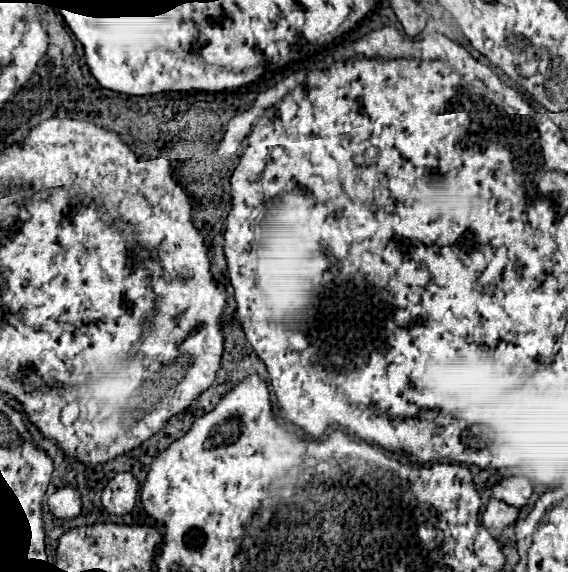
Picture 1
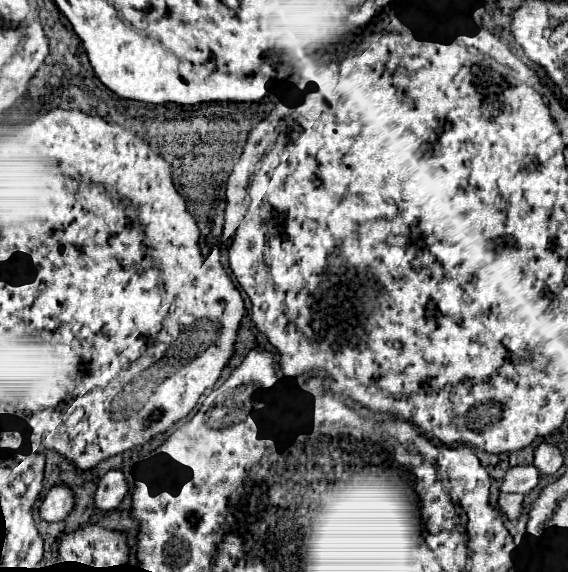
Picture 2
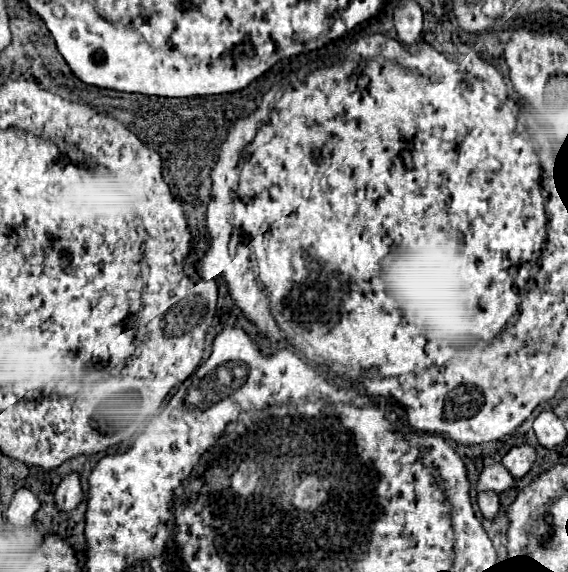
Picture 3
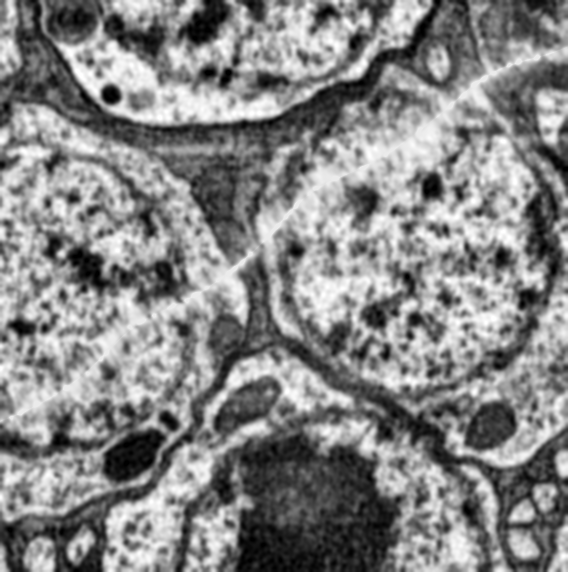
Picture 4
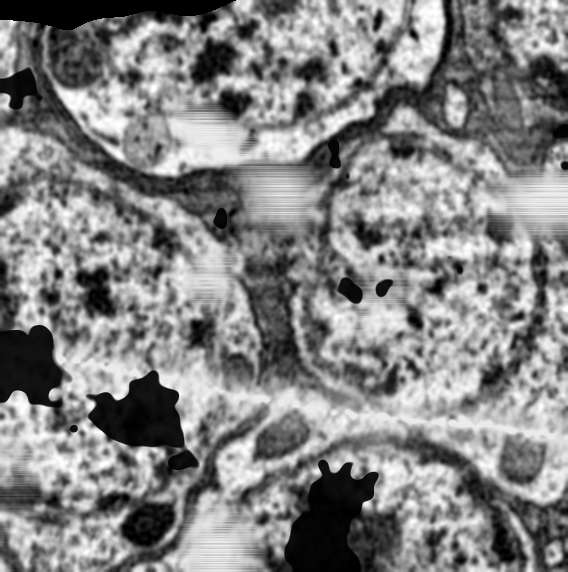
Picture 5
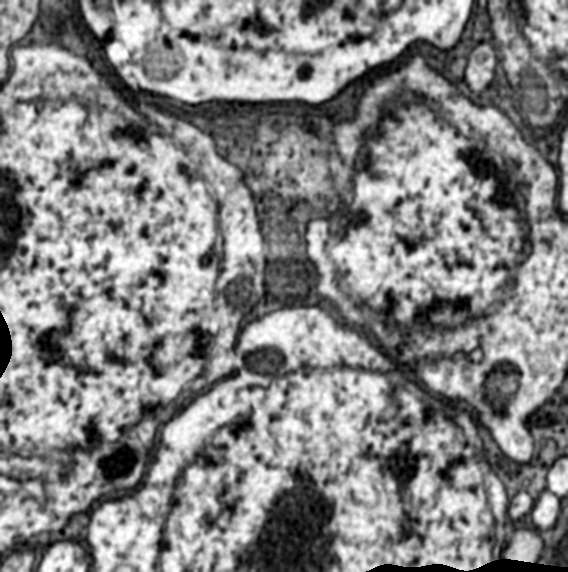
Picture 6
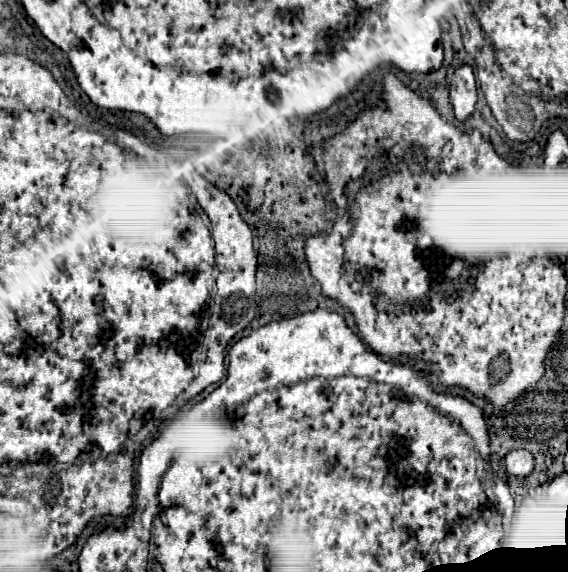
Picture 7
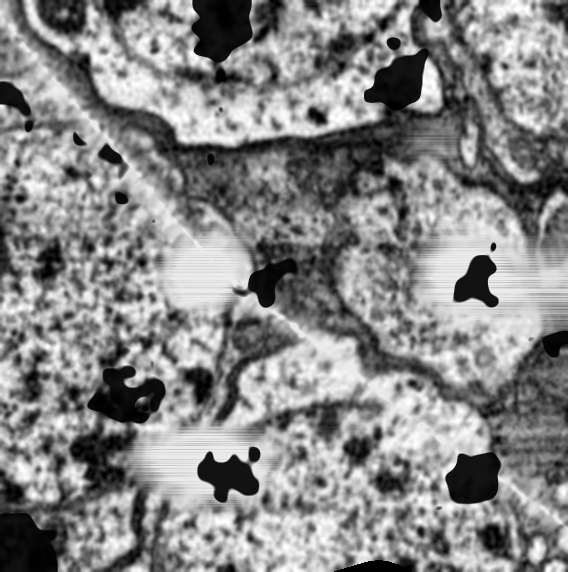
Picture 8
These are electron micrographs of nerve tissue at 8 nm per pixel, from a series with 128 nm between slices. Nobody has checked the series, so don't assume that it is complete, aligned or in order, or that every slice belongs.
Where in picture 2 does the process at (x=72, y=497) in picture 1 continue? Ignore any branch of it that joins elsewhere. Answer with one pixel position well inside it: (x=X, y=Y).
(x=57, y=505)

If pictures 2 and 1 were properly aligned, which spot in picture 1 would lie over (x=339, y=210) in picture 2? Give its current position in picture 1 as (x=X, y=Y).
(x=341, y=229)

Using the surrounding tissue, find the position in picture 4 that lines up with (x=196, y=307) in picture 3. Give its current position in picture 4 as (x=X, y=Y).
(x=217, y=336)

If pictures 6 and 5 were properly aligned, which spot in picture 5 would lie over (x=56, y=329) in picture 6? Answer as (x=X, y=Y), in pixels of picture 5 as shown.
(x=70, y=405)

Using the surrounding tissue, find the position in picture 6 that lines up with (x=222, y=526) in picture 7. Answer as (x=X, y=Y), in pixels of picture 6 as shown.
(x=228, y=527)

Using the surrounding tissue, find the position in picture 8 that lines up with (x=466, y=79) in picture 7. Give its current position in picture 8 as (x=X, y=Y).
(x=465, y=99)

